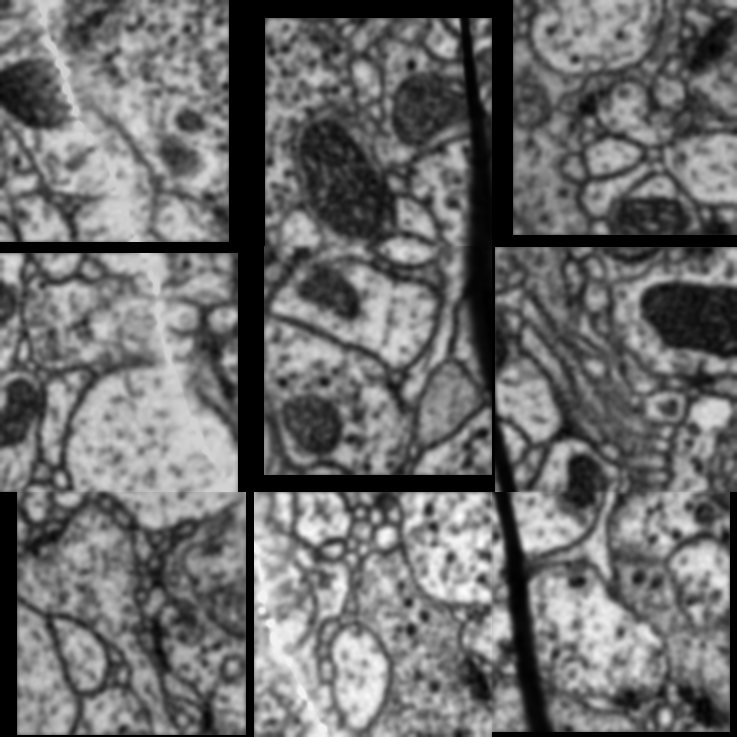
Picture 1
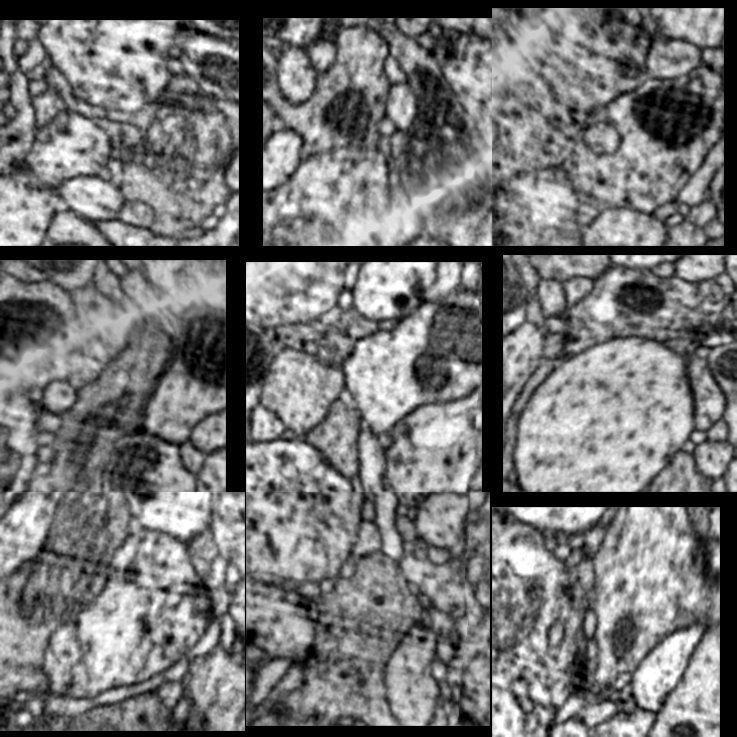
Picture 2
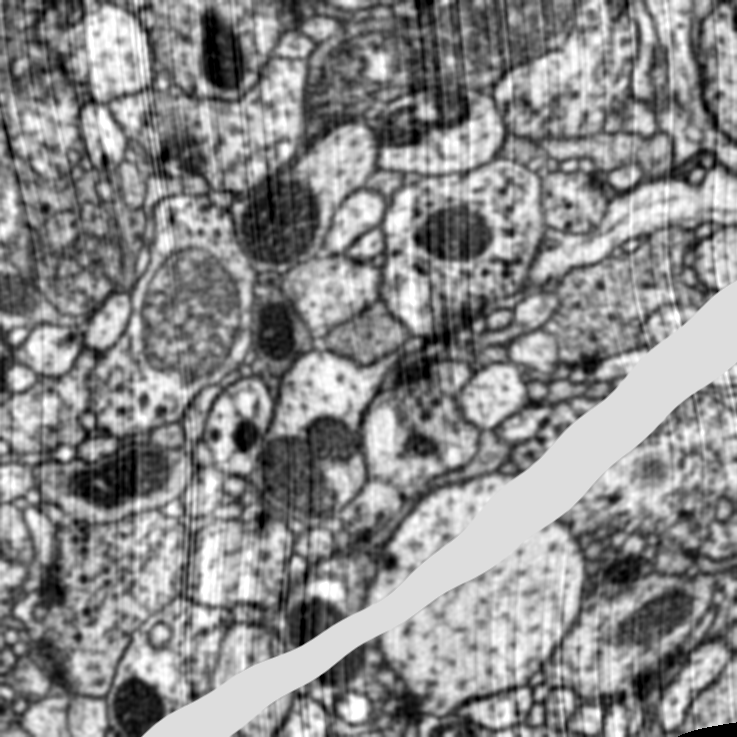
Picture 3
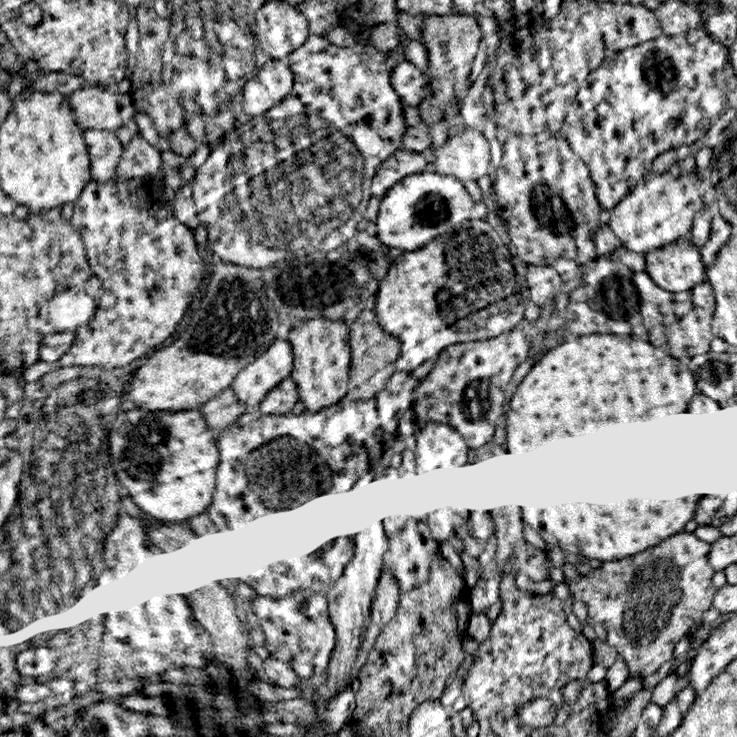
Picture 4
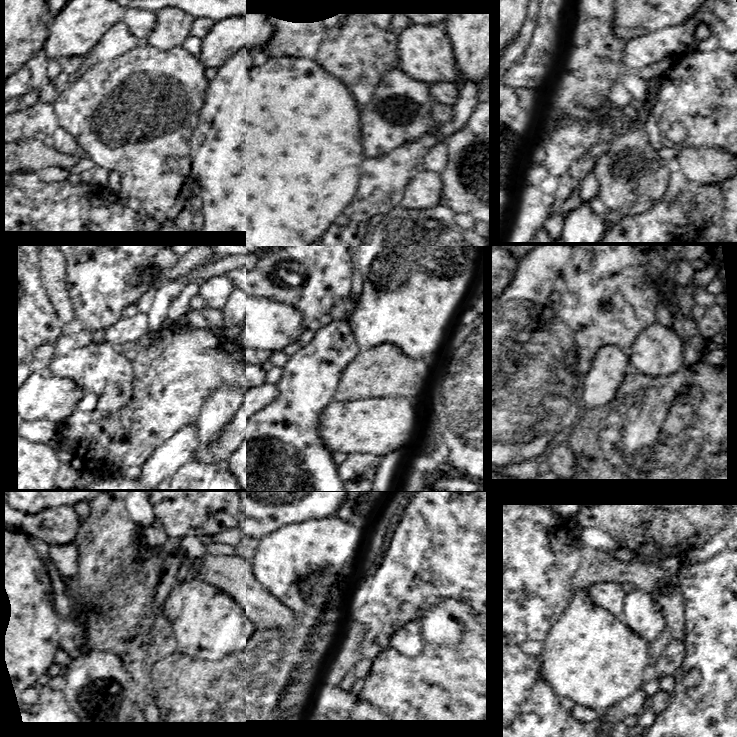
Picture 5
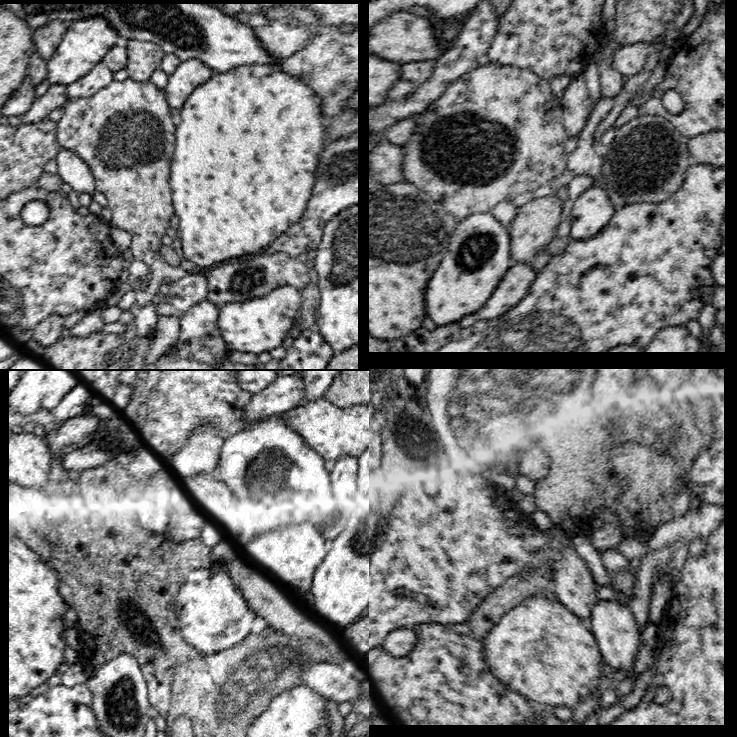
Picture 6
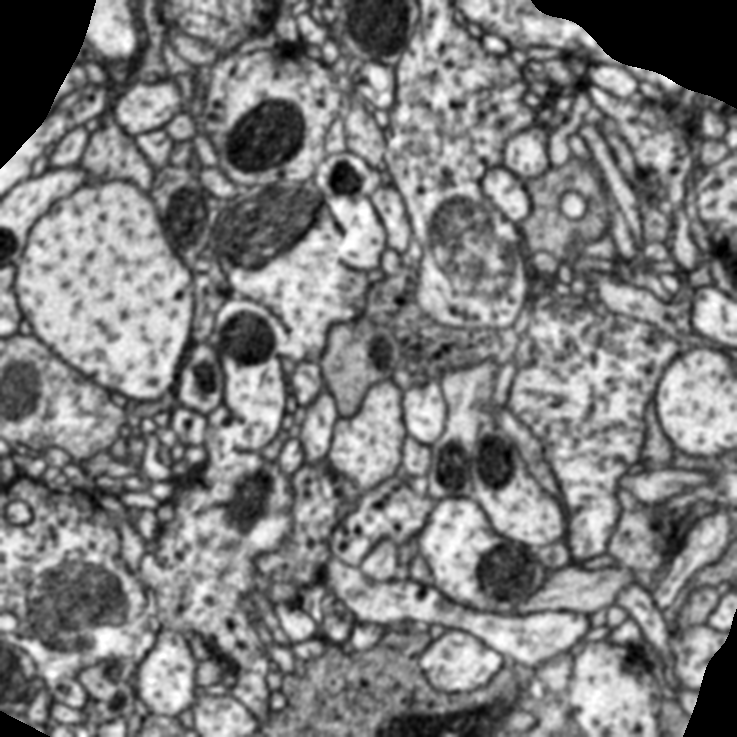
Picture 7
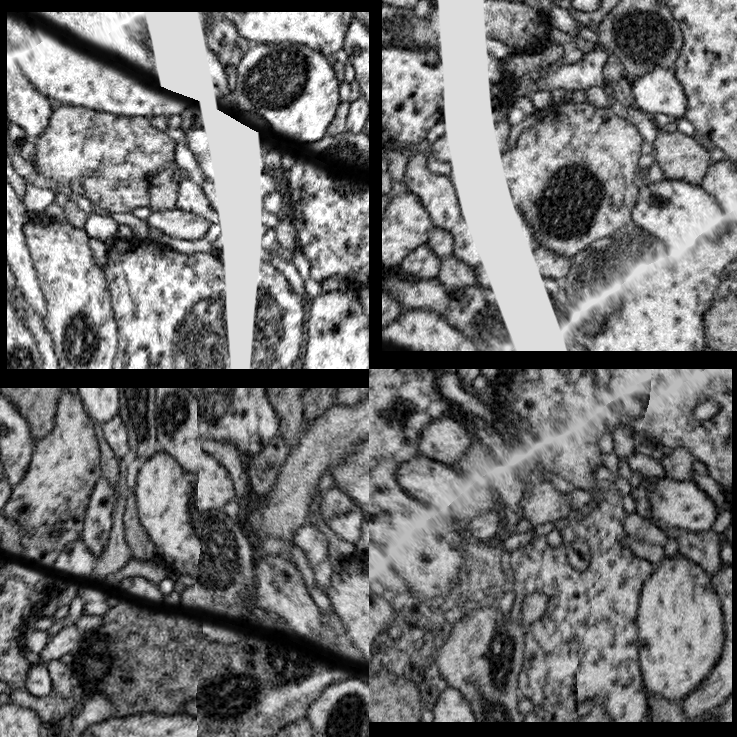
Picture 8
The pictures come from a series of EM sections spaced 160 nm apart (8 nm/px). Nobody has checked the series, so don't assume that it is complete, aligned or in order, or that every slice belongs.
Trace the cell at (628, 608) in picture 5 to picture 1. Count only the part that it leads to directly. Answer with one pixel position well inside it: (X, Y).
(610, 156)

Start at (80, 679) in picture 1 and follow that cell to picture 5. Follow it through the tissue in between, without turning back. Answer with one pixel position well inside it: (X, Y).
(78, 26)

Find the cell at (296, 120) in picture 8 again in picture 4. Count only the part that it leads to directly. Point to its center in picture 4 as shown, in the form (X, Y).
(440, 452)

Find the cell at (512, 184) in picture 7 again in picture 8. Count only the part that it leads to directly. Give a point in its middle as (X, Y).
(427, 481)

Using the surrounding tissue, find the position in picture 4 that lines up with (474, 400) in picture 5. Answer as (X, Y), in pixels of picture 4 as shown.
(293, 216)

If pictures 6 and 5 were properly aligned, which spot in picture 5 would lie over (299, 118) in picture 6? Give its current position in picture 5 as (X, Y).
(343, 108)

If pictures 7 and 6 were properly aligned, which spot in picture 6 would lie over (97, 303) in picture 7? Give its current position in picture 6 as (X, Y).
(227, 158)

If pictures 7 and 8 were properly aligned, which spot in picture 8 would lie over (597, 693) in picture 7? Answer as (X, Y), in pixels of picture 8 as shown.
(366, 611)

